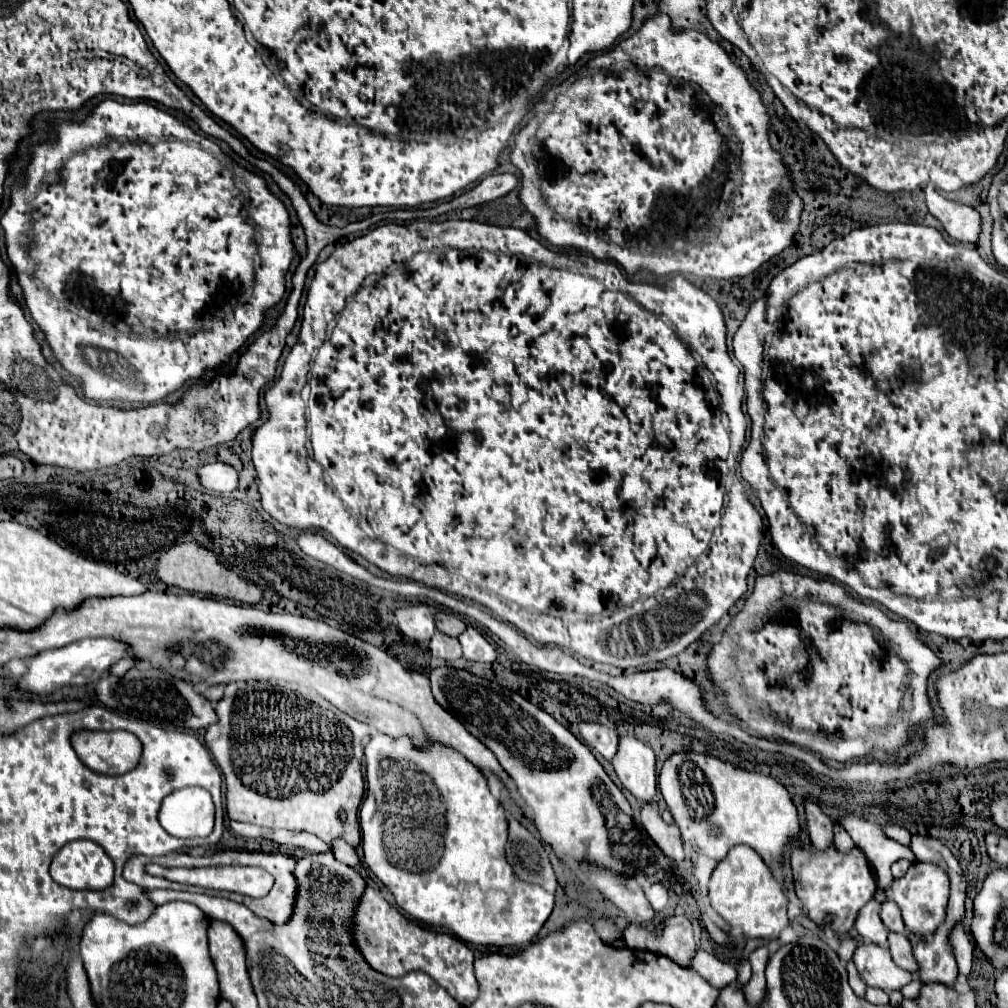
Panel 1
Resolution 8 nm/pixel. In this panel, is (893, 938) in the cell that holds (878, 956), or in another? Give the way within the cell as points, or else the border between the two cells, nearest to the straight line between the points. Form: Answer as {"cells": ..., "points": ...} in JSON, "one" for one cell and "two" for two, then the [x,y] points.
{"cells":"two","points":[[887,946],[891,951],[894,963],[913,974]]}

